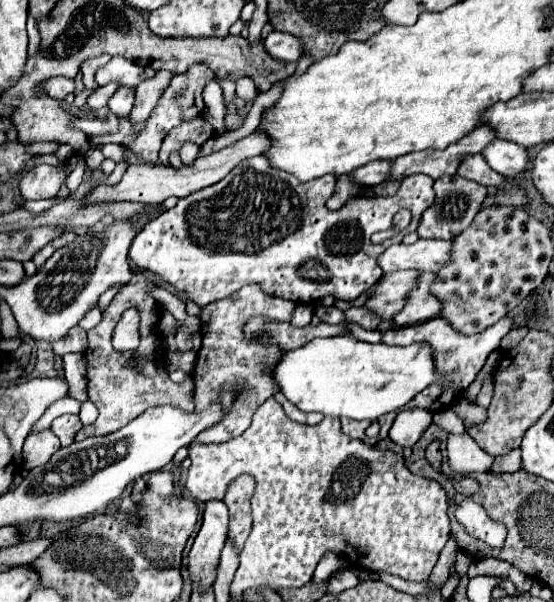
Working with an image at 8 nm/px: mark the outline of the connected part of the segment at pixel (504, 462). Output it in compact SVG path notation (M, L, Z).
M519 449L503 455L503 457L495 457L493 465L491 465L491 471L493 473L513 473L513 471L519 471L521 469L521 463L519 463Z

